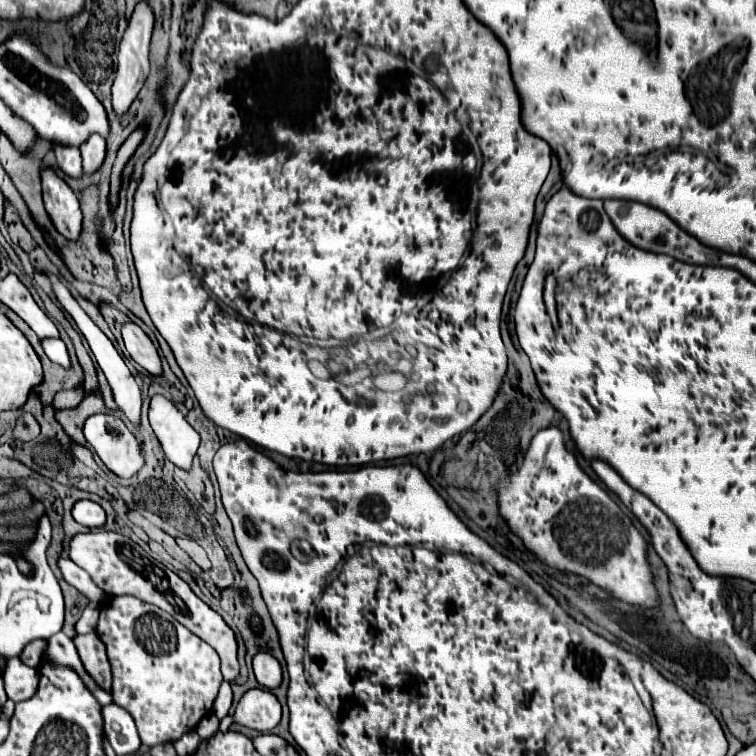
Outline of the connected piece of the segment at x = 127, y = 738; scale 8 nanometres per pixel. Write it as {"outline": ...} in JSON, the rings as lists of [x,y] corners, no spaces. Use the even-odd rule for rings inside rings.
{"outline":[[[116,703],[102,707],[104,717],[104,731],[106,739],[114,747],[116,755],[130,755],[136,753],[136,747],[142,745],[140,735],[136,731],[132,715],[124,711],[122,707],[116,707]]]}

